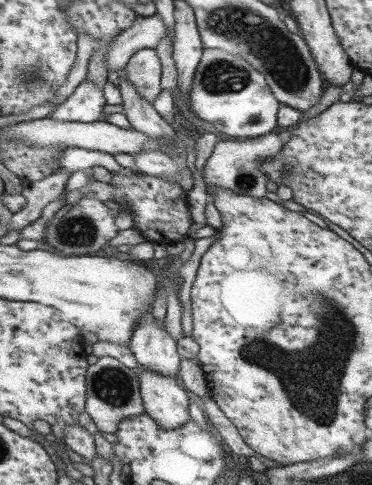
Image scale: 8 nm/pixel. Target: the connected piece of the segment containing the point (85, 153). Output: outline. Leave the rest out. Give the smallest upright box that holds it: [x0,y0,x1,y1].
[55,148,134,176]

